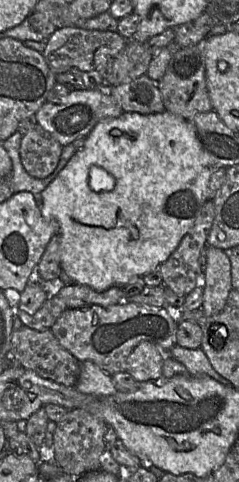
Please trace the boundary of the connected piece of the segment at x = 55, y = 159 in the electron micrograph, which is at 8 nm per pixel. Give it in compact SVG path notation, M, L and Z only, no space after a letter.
M38 124L36 129L23 134L20 143L20 160L26 172L37 179L48 177L57 168L63 146L46 130L40 128Z

